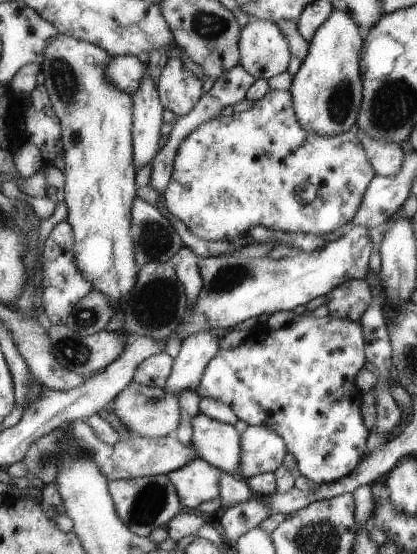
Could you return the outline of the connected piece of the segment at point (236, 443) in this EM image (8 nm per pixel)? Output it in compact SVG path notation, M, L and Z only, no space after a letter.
M201 412L192 419L194 434L192 435L192 445L198 449L198 458L208 461L210 465L218 467L224 473L239 476L238 467L242 465L242 441L234 424L226 424L216 421Z

